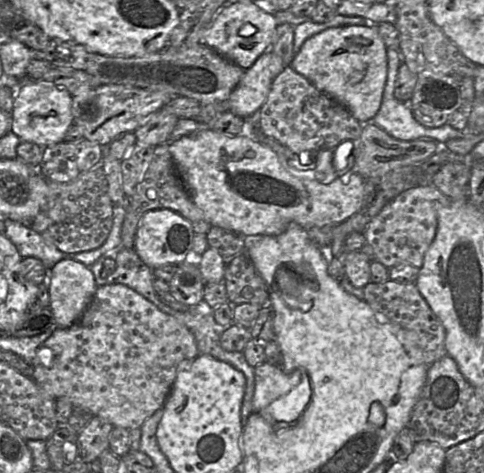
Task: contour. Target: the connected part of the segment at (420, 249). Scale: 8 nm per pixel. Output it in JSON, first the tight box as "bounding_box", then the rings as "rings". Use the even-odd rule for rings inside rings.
{"bounding_box":[364,185,451,269],"rings":[[[428,185],[406,190],[388,202],[364,231],[366,243],[374,250],[375,261],[388,269],[400,264],[420,268],[424,255],[436,236],[438,210],[450,205],[451,201],[438,188]]]}

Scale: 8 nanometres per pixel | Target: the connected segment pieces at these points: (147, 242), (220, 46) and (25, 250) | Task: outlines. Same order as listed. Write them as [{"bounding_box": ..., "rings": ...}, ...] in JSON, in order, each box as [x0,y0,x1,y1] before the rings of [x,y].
[{"bounding_box":[134,208,193,269],"rings":[[[167,208],[147,211],[140,220],[134,240],[134,250],[152,269],[164,264],[180,264],[193,247],[193,227],[189,220]]]},{"bounding_box":[201,1,278,70],"rings":[[[240,1],[226,5],[218,11],[213,21],[204,30],[201,43],[214,49],[243,70],[246,70],[254,64],[260,55],[271,48],[277,26],[278,23],[273,14],[261,10],[252,1]]]},{"bounding_box":[5,218,68,270],"rings":[[[5,218],[5,235],[16,246],[19,254],[24,257],[35,257],[42,261],[50,270],[60,260],[68,258],[68,254],[60,251],[42,235],[34,231],[30,224]]]}]

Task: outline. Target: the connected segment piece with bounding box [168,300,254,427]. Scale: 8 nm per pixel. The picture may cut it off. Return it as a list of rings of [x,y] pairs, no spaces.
[[[204,300],[194,306],[189,306],[187,311],[172,309],[172,314],[168,315],[173,316],[192,332],[199,354],[208,354],[224,361],[244,374],[246,384],[240,409],[243,427],[252,413],[252,397],[254,393],[253,367],[247,363],[242,351],[227,351],[221,347],[219,339],[222,325],[216,323],[213,317],[213,308]]]

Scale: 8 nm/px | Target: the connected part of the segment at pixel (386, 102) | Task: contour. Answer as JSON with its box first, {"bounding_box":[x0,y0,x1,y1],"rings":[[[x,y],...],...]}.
{"bounding_box":[372,48,464,145],"rings":[[[387,48],[386,56],[386,84],[381,106],[372,119],[372,123],[393,138],[402,141],[430,138],[445,145],[451,139],[464,136],[460,130],[454,129],[449,123],[438,128],[428,128],[416,121],[409,104],[401,102],[394,97],[398,69],[403,62],[401,60],[401,53],[392,48]]]}

